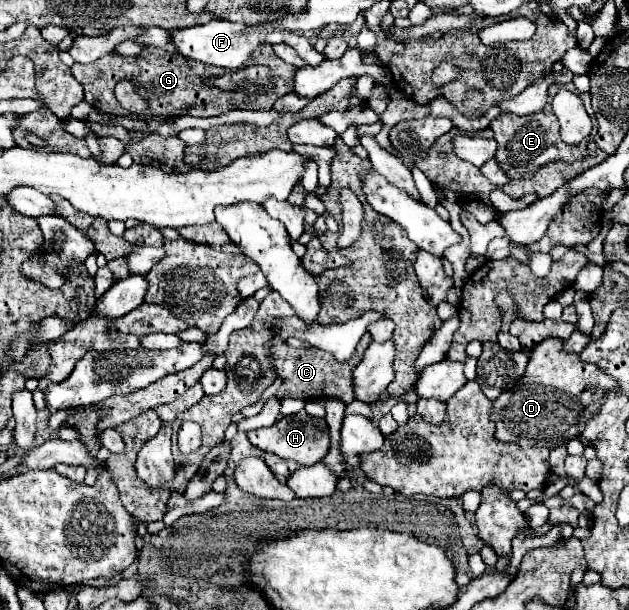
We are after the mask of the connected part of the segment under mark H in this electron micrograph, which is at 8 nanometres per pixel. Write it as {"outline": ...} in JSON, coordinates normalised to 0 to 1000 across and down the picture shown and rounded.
{"outline":[[[485,674],[450,684],[447,690],[440,690],[431,700],[415,700],[415,703],[396,707],[393,713],[396,713],[396,723],[405,733],[412,733],[415,739],[437,743],[447,752],[472,756],[475,762],[507,759],[517,749],[517,743],[523,739],[523,700],[517,697],[517,690],[510,684],[498,684],[498,680],[485,677]]]}

